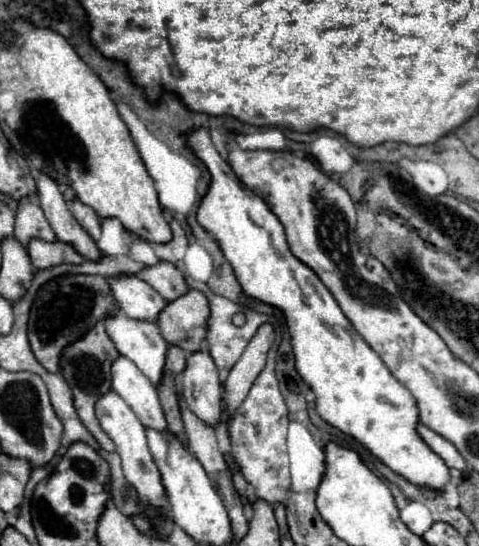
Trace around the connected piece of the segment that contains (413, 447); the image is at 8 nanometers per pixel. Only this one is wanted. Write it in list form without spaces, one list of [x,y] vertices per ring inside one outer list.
[[[209,130],[193,131],[189,147],[211,173],[211,185],[197,211],[197,221],[217,237],[243,291],[283,311],[295,353],[295,369],[313,389],[321,419],[363,443],[407,481],[439,491],[449,481],[449,469],[415,431],[419,413],[413,395],[353,329],[321,279],[289,251],[281,221],[257,193],[235,177],[229,163],[215,149]]]

